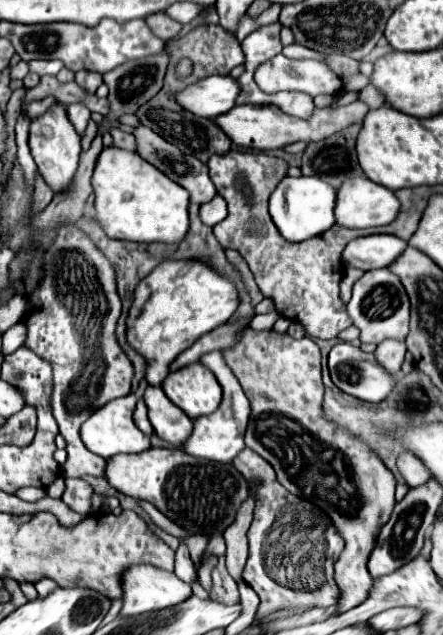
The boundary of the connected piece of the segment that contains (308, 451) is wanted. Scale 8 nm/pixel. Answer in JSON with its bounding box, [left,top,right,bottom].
[221,327,397,613]

